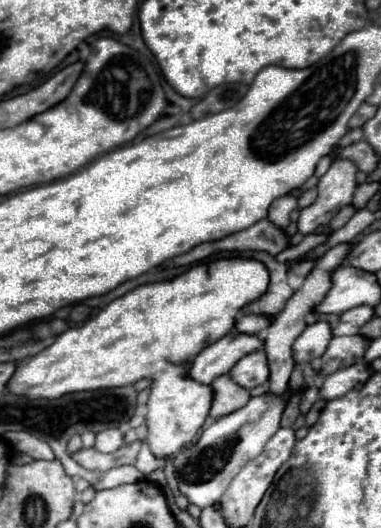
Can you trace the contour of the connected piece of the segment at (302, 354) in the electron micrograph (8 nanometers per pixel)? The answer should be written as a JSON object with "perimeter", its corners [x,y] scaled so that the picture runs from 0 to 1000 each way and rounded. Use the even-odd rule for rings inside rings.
{"perimeter":[[[829,608],[798,623],[798,631],[777,642],[766,665],[772,665],[772,684],[777,688],[808,688],[819,680],[835,680],[850,672],[861,650],[871,642],[871,623],[866,612],[856,608]]]}

